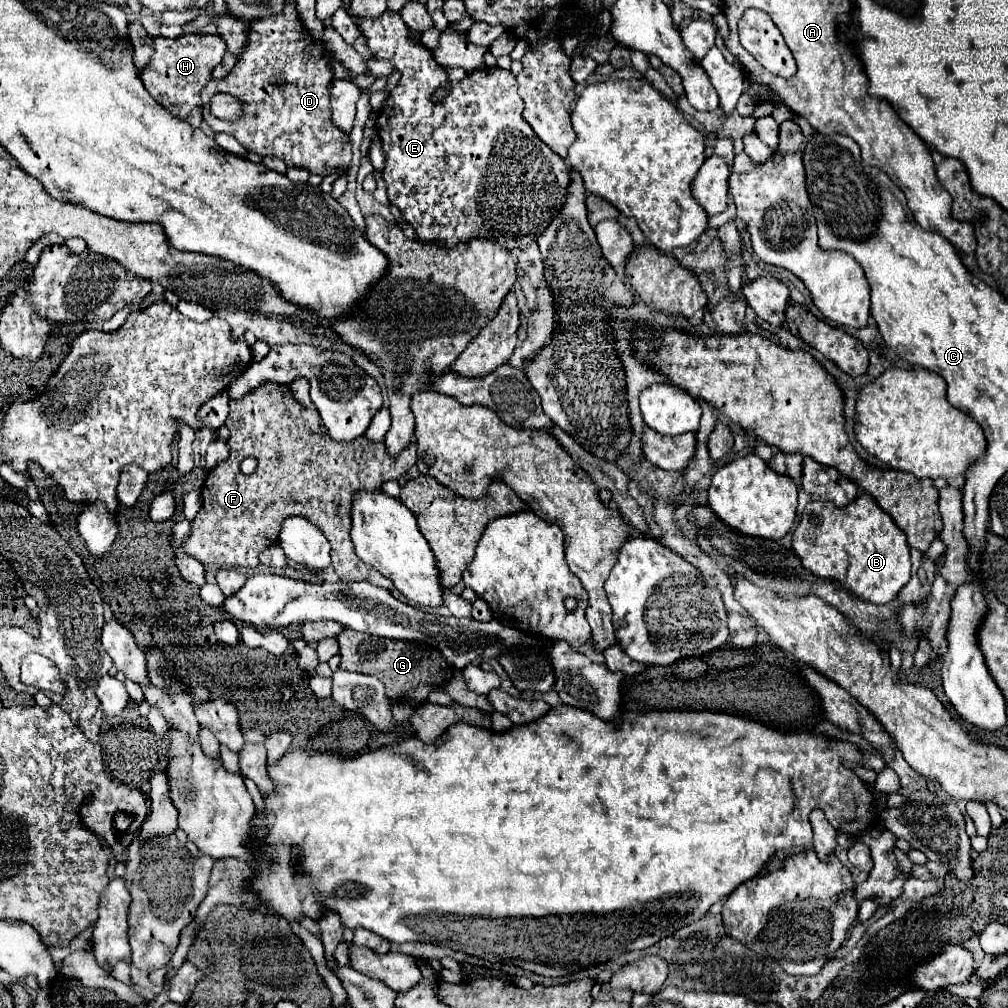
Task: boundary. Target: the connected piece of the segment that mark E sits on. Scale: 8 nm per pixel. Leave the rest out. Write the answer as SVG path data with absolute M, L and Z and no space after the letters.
M386 11L378 19L362 19L360 25L374 57L392 61L394 69L402 73L400 83L390 91L378 113L376 131L386 153L382 179L386 181L388 199L412 225L418 241L458 245L472 237L486 237L510 251L536 241L564 203L570 169L562 157L534 137L534 131L522 119L524 103L518 95L516 77L500 67L476 69L476 73L452 83L452 91L442 103L434 103L432 93L448 83L448 73L436 65L430 49L408 39L410 29L400 21L400 15Z

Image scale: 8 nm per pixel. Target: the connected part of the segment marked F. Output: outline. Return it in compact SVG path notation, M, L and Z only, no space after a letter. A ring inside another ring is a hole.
M262 383L260 387L256 387L252 393L248 393L248 395L244 395L240 401L230 401L230 413L228 413L228 419L226 419L226 425L228 425L228 429L230 429L230 439L228 439L228 445L230 445L230 457L226 459L226 461L222 461L218 467L214 467L212 471L210 471L210 475L206 477L206 483L204 483L204 489L202 489L202 503L204 503L204 507L200 509L200 513L198 513L198 517L192 521L192 531L190 531L190 535L184 539L184 549L190 553L190 555L194 555L196 559L200 559L204 565L212 565L212 563L218 563L218 565L228 565L228 567L256 567L260 561L258 561L258 555L260 555L260 551L264 551L266 547L270 547L270 545L274 545L276 541L278 541L278 531L280 531L280 523L288 517L288 515L292 515L292 513L288 513L286 509L288 509L288 505L290 503L300 503L304 509L302 509L302 513L300 515L304 515L306 519L310 519L322 533L324 533L324 537L330 541L330 545L332 545L332 551L330 551L330 557L332 557L332 567L336 569L336 573L340 575L340 579L342 581L370 581L372 585L378 585L378 587L384 587L384 589L392 589L394 585L392 585L392 581L388 579L388 577L384 577L380 571L376 571L374 567L370 567L368 563L364 563L356 553L354 553L354 545L352 545L352 541L350 541L350 511L352 511L352 497L356 495L356 493L360 493L360 491L370 491L370 493L374 493L374 491L380 491L380 485L384 483L384 481L388 481L388 479L400 479L414 463L416 463L416 443L412 441L410 445L408 445L408 449L404 449L404 453L398 453L396 457L392 457L392 455L388 455L386 453L386 445L380 441L380 443L372 443L372 441L368 441L366 437L358 437L358 439L354 439L352 443L338 443L338 441L332 441L332 437L328 437L328 433L326 433L326 429L324 429L324 425L322 425L322 421L320 421L320 415L316 413L316 407L302 407L294 397L292 397L292 391L290 391L290 387L288 385L280 385L280 383ZM248 455L252 455L252 457L256 457L258 459L258 469L256 469L256 473L252 473L250 477L246 477L246 475L242 475L240 473L240 461L244 459L244 457L248 457Z

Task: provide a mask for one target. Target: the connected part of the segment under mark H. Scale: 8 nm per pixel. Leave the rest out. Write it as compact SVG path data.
M188 33L180 39L166 39L154 37L154 55L150 65L142 71L142 83L148 93L168 109L176 119L198 127L202 123L202 105L200 105L200 91L212 79L214 67L222 61L226 49L224 41L214 35L202 33Z

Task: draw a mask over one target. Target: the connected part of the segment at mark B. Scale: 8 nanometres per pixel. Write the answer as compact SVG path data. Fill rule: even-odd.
M868 493L858 495L842 509L830 501L810 501L794 529L792 551L812 575L828 579L852 597L874 605L890 603L910 581L910 547L906 535Z

